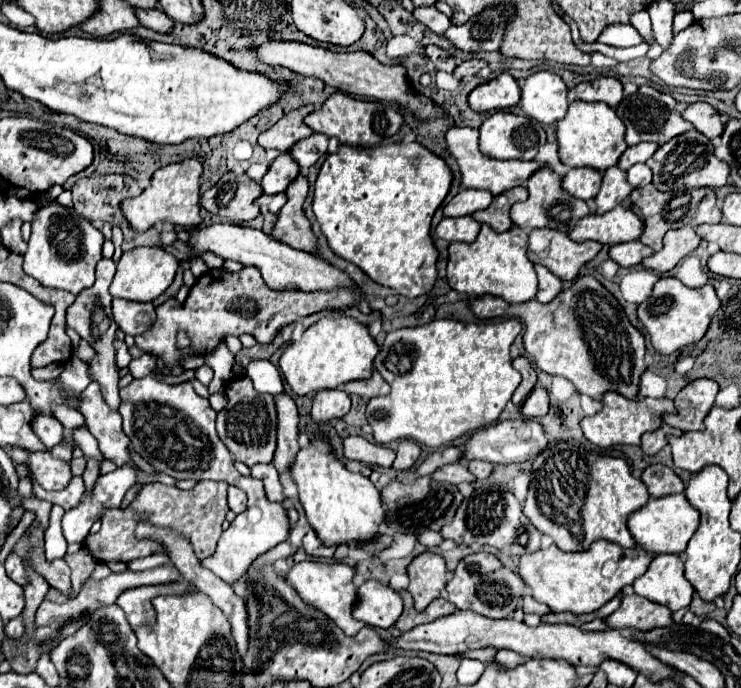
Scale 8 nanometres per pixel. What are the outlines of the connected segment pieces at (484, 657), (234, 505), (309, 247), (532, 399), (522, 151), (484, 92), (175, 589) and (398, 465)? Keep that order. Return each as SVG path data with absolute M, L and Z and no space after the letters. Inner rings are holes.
M485 648L485 650L475 650L473 654L465 654L463 652L463 654L455 654L455 656L459 656L459 658L475 658L475 660L481 660L481 662L487 664L495 656L495 652L497 652L495 648Z
M229 486L229 508L239 514L245 510L245 504L247 504L247 496L241 488L235 488L235 486Z
M301 174L287 188L287 204L279 210L277 222L271 230L271 238L289 244L291 248L317 254L317 236L311 230L311 222L303 214L303 202L307 198L307 178Z
M535 386L529 398L525 400L525 404L521 406L521 414L525 418L537 418L537 416L545 416L547 410L549 410L547 390L543 386Z
M495 112L481 124L479 132L479 146L497 160L533 160L545 144L541 124L511 112Z
M503 72L491 82L477 86L469 94L469 106L475 112L491 112L491 110L505 110L515 106L521 100L521 88L517 80Z
M183 582L169 586L137 586L119 594L115 604L127 614L127 620L133 628L139 624L151 624L155 620L155 612L151 608L151 598L161 594L185 594L189 592Z
M401 440L397 446L397 458L393 462L395 470L409 470L419 458L419 446L413 440Z

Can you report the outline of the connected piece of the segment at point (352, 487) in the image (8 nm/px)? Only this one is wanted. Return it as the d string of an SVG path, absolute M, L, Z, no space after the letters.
M315 438L309 448L299 450L297 460L291 466L291 476L299 486L299 500L307 520L325 546L361 544L377 538L379 526L385 522L381 492L369 478L349 472L337 458L333 458L327 440Z

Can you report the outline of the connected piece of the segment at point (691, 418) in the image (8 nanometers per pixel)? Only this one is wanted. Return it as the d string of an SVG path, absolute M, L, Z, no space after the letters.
M701 378L687 384L675 398L675 414L663 416L663 422L675 426L683 432L701 430L703 418L715 406L715 396L719 392L717 382Z

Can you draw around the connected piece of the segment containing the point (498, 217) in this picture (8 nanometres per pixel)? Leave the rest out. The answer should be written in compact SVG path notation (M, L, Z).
M511 188L511 192L503 192L503 196L495 196L491 208L483 212L475 212L473 218L481 224L489 224L491 228L495 228L495 232L507 232L513 226L509 218L509 210L515 202L523 202L523 200L527 200L527 190Z

